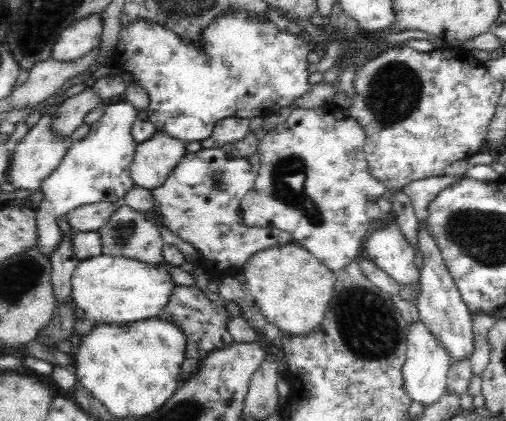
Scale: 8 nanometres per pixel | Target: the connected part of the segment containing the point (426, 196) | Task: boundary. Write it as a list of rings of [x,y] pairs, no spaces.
[[[459,174],[457,176],[432,176],[431,178],[422,178],[421,180],[414,180],[404,186],[402,191],[410,198],[413,203],[414,211],[418,222],[420,222],[423,229],[428,228],[427,225],[427,208],[429,203],[441,190],[451,186],[456,180],[462,179],[466,174]]]

